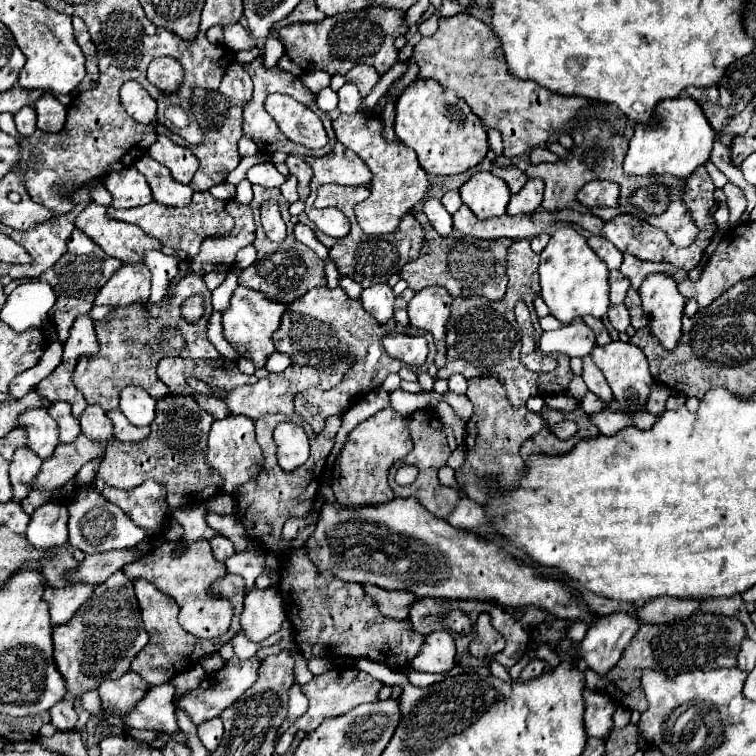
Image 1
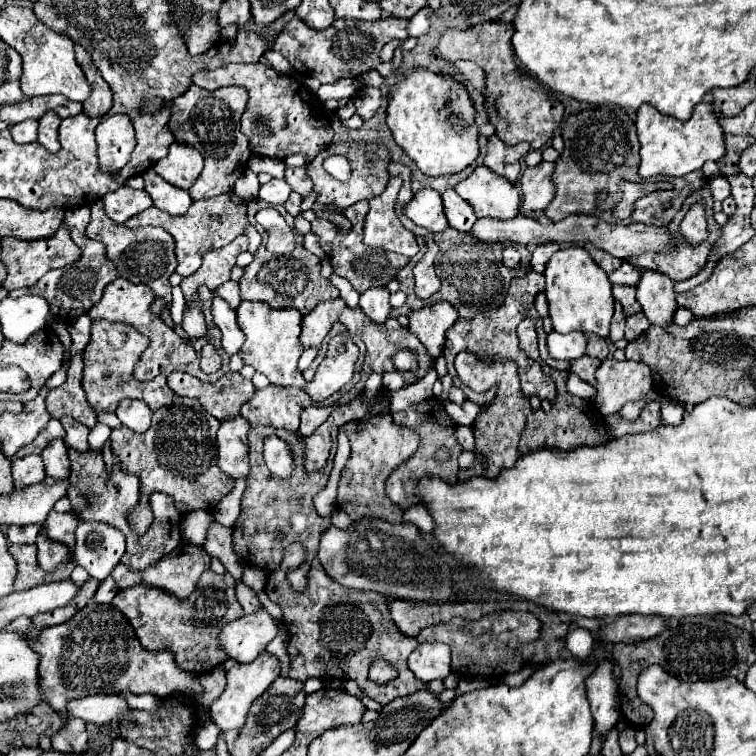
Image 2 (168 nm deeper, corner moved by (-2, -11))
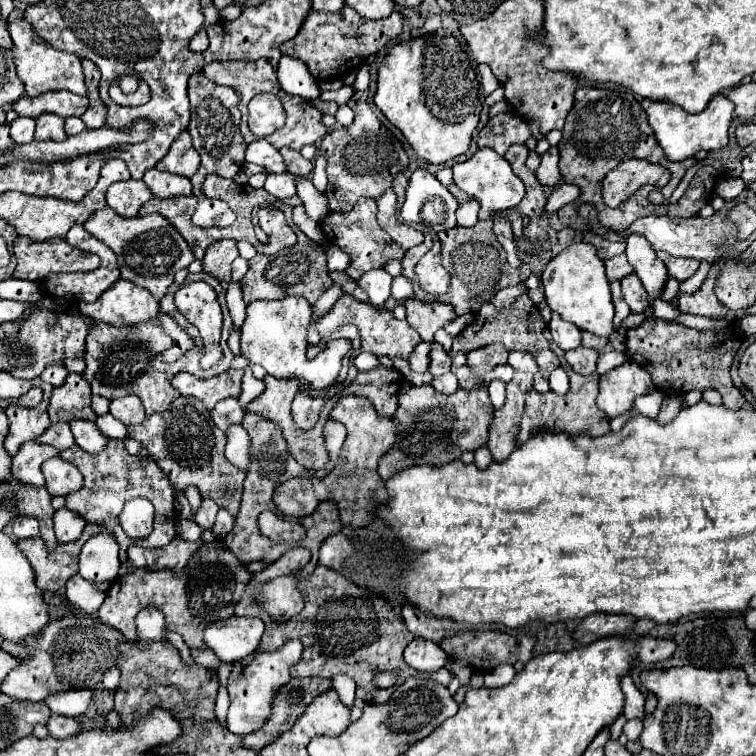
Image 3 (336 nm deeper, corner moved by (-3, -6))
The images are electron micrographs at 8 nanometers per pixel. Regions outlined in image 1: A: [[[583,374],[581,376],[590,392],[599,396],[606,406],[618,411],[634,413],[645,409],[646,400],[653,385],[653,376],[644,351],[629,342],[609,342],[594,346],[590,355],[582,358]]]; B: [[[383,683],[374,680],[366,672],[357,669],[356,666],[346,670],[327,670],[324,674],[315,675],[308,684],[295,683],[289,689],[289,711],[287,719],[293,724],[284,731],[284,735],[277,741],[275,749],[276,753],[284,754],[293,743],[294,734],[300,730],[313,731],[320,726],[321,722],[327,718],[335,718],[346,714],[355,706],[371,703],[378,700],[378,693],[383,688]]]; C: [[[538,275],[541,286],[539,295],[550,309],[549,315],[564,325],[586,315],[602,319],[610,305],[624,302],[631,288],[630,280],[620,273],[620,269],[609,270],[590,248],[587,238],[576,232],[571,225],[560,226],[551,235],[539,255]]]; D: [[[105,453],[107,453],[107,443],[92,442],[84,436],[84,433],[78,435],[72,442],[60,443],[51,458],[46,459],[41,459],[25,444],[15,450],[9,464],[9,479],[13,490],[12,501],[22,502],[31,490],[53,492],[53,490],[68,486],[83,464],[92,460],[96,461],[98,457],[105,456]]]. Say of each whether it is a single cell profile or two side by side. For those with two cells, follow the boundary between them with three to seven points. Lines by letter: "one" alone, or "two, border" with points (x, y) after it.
A: two, border (590, 355), (593, 363), (600, 370), (610, 388), (613, 404)
B: two, border (301, 686), (301, 692), (307, 699), (308, 707), (293, 722)
C: two, border (609, 270), (608, 298), (611, 304)
D: two, border (43, 459), (38, 473), (30, 484), (32, 489)

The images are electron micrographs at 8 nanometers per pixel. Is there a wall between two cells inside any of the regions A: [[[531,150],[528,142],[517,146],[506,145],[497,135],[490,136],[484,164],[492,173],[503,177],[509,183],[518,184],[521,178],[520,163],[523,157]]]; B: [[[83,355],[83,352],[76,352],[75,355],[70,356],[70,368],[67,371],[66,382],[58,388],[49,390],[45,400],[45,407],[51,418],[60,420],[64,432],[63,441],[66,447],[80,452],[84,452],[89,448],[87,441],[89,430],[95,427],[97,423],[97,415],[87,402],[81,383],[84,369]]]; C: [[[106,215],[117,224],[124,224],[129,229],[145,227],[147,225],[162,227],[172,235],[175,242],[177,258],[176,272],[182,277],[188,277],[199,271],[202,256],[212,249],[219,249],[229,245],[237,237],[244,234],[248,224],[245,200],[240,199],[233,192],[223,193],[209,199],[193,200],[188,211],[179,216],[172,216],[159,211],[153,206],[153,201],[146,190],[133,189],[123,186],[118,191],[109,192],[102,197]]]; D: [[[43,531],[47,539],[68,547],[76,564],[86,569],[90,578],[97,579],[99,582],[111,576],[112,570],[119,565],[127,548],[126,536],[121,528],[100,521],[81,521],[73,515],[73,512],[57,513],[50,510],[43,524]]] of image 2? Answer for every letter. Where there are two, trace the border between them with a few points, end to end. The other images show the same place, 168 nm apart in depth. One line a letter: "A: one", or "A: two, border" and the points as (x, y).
A: one
B: two, border (58, 419), (68, 415), (80, 422), (88, 430)
C: two, border (152, 206), (130, 216), (122, 223)
D: two, border (79, 520), (74, 532), (72, 550)

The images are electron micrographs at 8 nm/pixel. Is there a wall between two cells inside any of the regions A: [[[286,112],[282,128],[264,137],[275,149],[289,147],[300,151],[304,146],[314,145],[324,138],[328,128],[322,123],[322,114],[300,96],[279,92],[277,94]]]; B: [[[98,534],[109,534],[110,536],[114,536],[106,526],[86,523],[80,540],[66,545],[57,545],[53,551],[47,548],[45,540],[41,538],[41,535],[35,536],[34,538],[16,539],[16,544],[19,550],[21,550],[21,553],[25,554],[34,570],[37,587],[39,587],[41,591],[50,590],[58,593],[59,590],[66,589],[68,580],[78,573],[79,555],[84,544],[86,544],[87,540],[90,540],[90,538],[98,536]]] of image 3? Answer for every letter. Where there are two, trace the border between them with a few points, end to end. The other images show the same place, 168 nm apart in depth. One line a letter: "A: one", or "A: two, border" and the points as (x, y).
A: one
B: one

